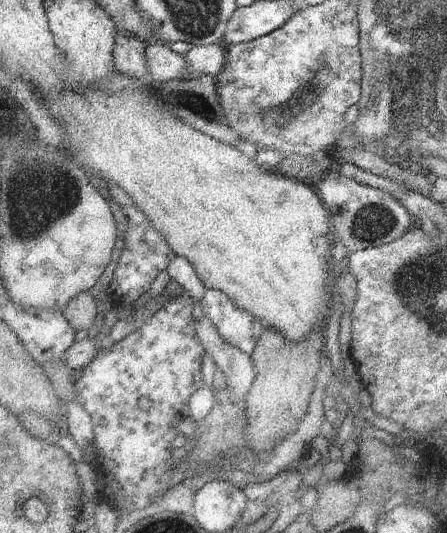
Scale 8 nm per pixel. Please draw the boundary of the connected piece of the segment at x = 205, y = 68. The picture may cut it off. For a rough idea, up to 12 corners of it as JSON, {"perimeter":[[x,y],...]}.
{"perimeter":[[225,41],[195,46],[187,58],[193,70],[218,77],[229,60]]}

